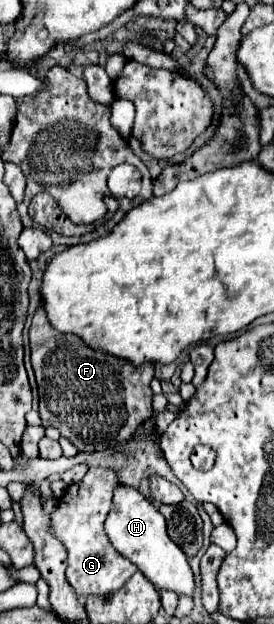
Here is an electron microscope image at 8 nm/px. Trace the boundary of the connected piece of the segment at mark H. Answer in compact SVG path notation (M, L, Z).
M121 485L117 489L113 497L111 513L105 521L105 531L113 547L129 561L133 561L157 589L173 591L179 597L193 597L195 577L185 553L169 539L165 519L159 513L159 509L149 499L145 499L139 491L127 485Z

